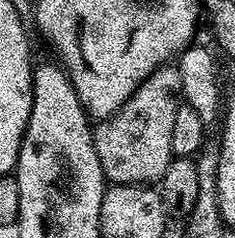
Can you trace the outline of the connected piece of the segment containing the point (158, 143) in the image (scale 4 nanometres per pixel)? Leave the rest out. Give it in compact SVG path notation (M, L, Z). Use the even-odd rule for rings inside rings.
M175 66L160 67L108 119L97 122L92 132L94 149L109 184L156 185L166 173L172 154L174 117L180 95L180 72Z

